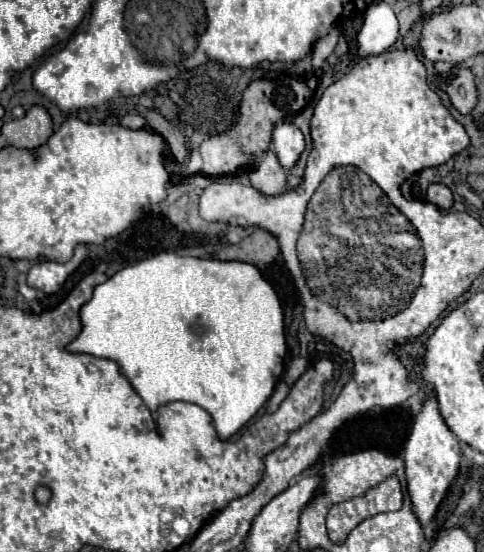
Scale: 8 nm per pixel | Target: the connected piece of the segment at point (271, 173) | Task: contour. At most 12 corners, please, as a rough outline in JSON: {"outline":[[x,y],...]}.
{"outline":[[268,149],[254,157],[250,183],[264,195],[286,191],[286,169]]}

